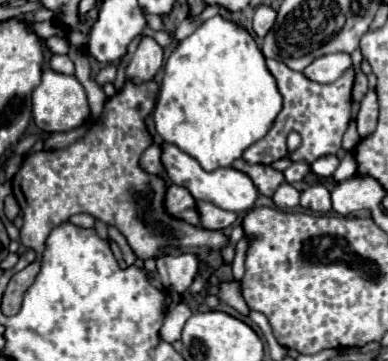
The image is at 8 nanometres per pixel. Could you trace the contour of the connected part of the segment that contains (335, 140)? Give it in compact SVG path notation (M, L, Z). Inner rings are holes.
M268 59L266 65L278 83L278 89L284 97L284 107L278 113L276 123L268 131L268 135L262 137L260 141L256 141L254 145L250 145L244 151L242 159L250 165L256 165L256 163L272 165L274 161L284 159L284 157L288 157L290 161L314 163L316 159L320 159L324 155L336 155L340 151L342 135L350 123L350 103L352 103L350 91L352 91L352 83L354 83L354 69L348 69L334 83L322 85L322 83L310 81L304 73L290 71L284 63L278 63L274 59ZM290 131L296 131L302 137L302 143L294 153L290 153L286 147L286 137Z

